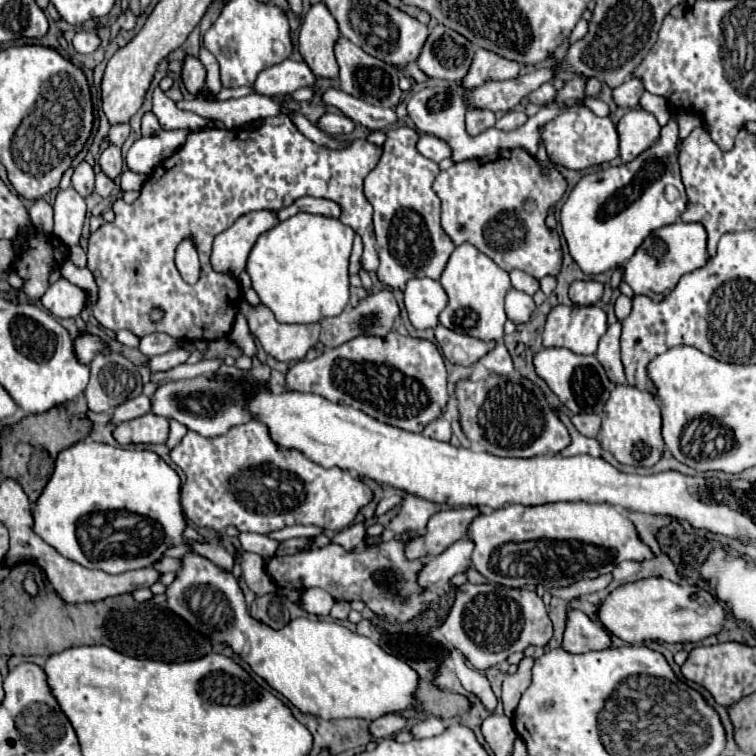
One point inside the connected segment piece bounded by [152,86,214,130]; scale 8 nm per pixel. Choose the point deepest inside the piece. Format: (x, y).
(171, 118)

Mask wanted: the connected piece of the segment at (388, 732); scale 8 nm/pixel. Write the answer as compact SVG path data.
M386 714L378 720L374 720L370 724L370 732L372 732L372 738L374 740L382 740L382 738L390 738L394 734L398 734L404 726L406 726L406 718L400 716L400 714Z

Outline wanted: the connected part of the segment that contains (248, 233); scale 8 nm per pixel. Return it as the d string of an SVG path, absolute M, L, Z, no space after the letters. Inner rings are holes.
M258 210L258 212L248 212L240 216L230 228L220 232L214 238L212 246L212 268L216 272L228 274L232 278L238 278L240 272L246 268L246 260L250 254L250 248L254 246L256 238L262 232L268 232L278 224L278 218L274 212Z

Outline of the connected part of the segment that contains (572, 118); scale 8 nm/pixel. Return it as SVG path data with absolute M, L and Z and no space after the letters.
M576 104L560 110L560 114L544 126L540 138L546 148L546 154L550 156L550 162L572 170L604 164L618 156L618 132L612 118L596 116L586 104Z

